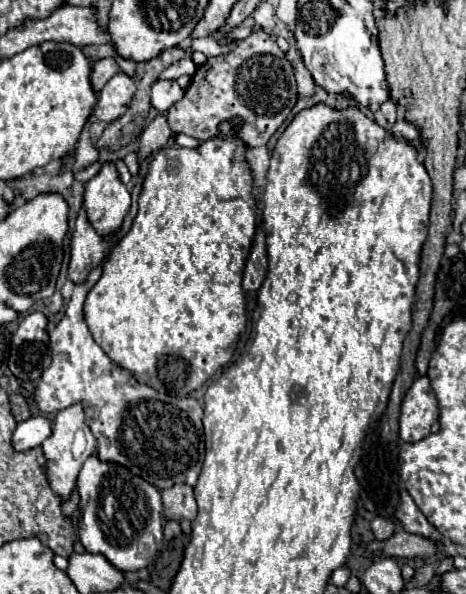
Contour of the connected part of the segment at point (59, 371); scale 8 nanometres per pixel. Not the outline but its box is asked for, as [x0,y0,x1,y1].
[34,264,204,490]

